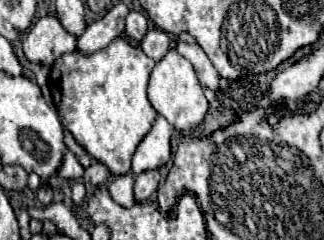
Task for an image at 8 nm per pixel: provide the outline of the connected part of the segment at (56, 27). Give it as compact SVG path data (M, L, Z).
M44 16L30 26L22 48L30 62L50 66L58 56L76 50L76 36L72 36L56 16Z

